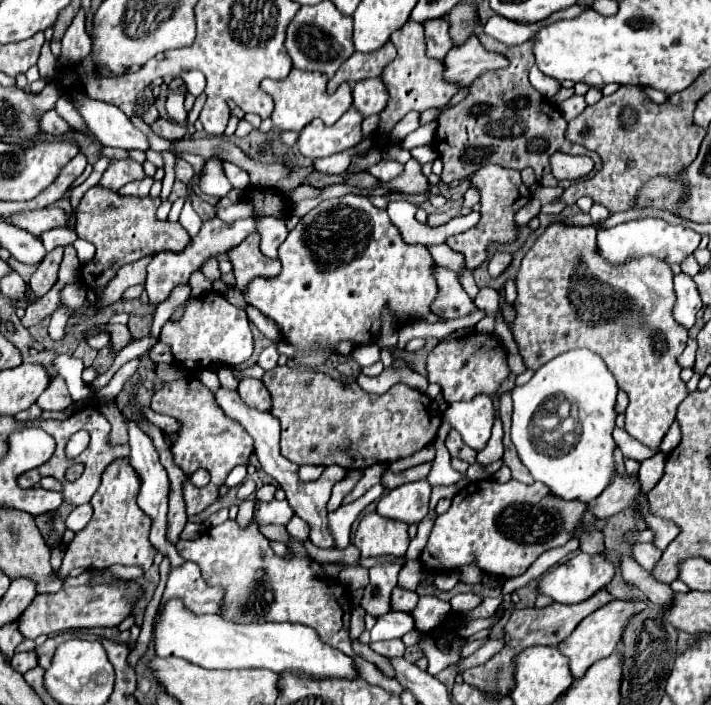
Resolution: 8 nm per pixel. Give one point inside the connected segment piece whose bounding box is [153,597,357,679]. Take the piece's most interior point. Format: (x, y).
(210, 641)

